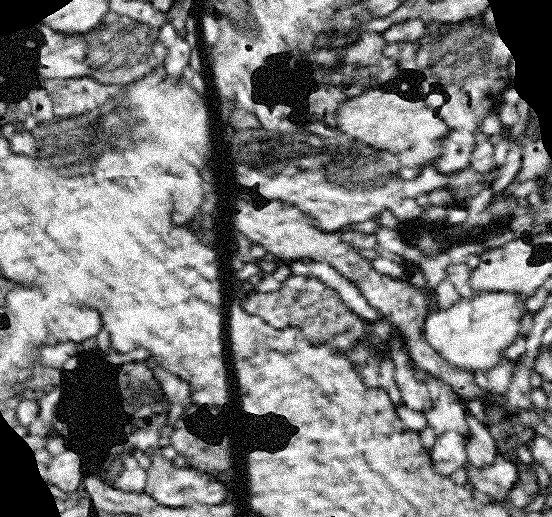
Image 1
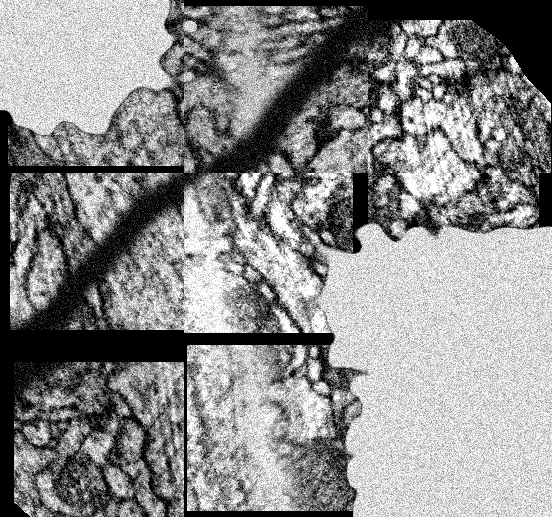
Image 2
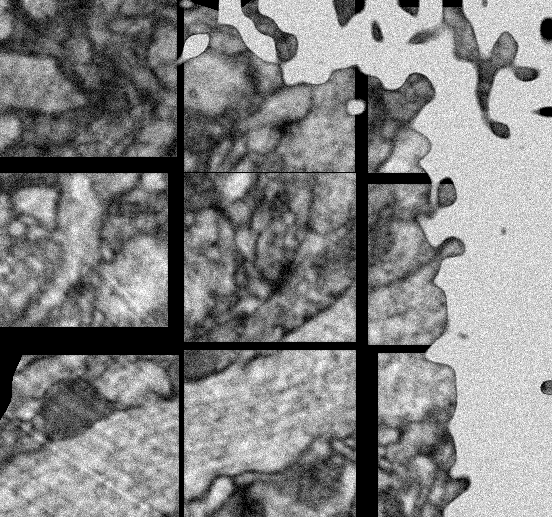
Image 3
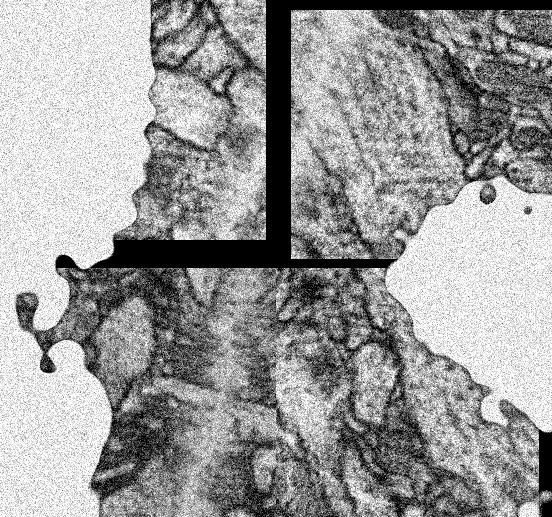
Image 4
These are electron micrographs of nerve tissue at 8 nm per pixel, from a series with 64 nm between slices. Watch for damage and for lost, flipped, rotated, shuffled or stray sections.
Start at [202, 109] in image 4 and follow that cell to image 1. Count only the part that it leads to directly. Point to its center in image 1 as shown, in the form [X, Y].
[474, 330]

